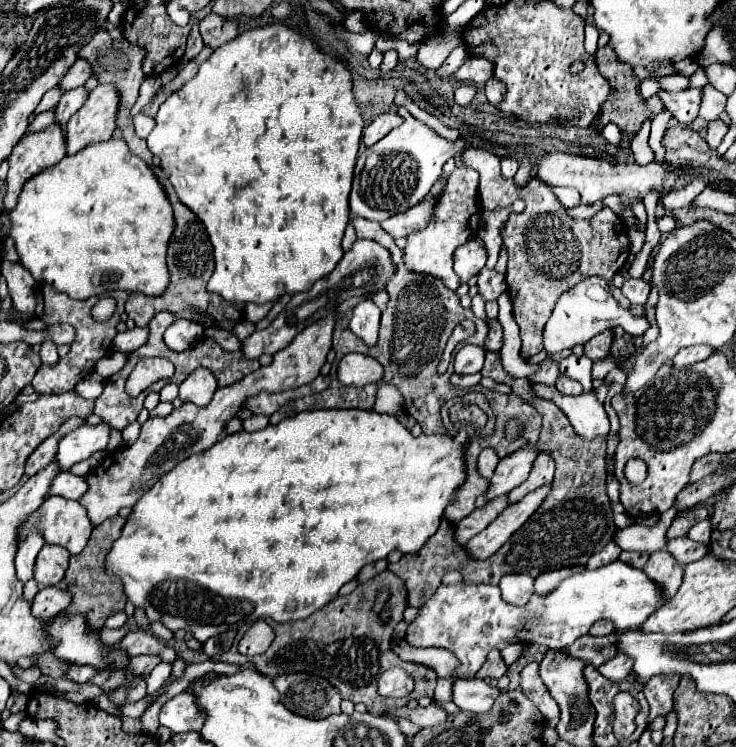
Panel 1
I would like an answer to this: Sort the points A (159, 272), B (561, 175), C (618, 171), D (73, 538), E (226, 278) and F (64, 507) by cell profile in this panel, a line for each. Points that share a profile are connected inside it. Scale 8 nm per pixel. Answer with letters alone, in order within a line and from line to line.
A
B C
D F
E

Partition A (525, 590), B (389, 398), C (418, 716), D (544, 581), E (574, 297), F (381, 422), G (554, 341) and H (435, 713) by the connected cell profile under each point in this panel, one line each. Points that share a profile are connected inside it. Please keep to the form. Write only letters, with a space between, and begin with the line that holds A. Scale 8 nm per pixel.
A
B
C H
D
E G
F

